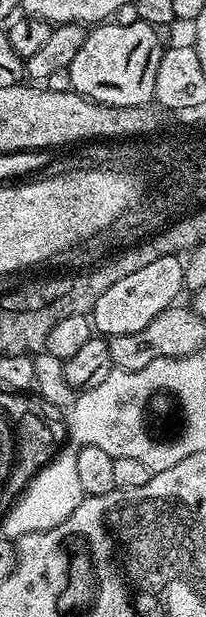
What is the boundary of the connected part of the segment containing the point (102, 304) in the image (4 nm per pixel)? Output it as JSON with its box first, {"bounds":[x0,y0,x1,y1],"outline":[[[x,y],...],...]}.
{"bounds":[92,256,184,338],"outline":[[[178,256],[156,258],[156,262],[148,262],[148,266],[140,266],[140,270],[132,270],[132,274],[124,274],[120,282],[108,286],[104,294],[96,302],[92,313],[92,328],[99,337],[109,338],[120,334],[136,334],[136,330],[144,330],[156,314],[165,308],[175,307],[178,295],[184,292],[182,283],[182,260]]]}

